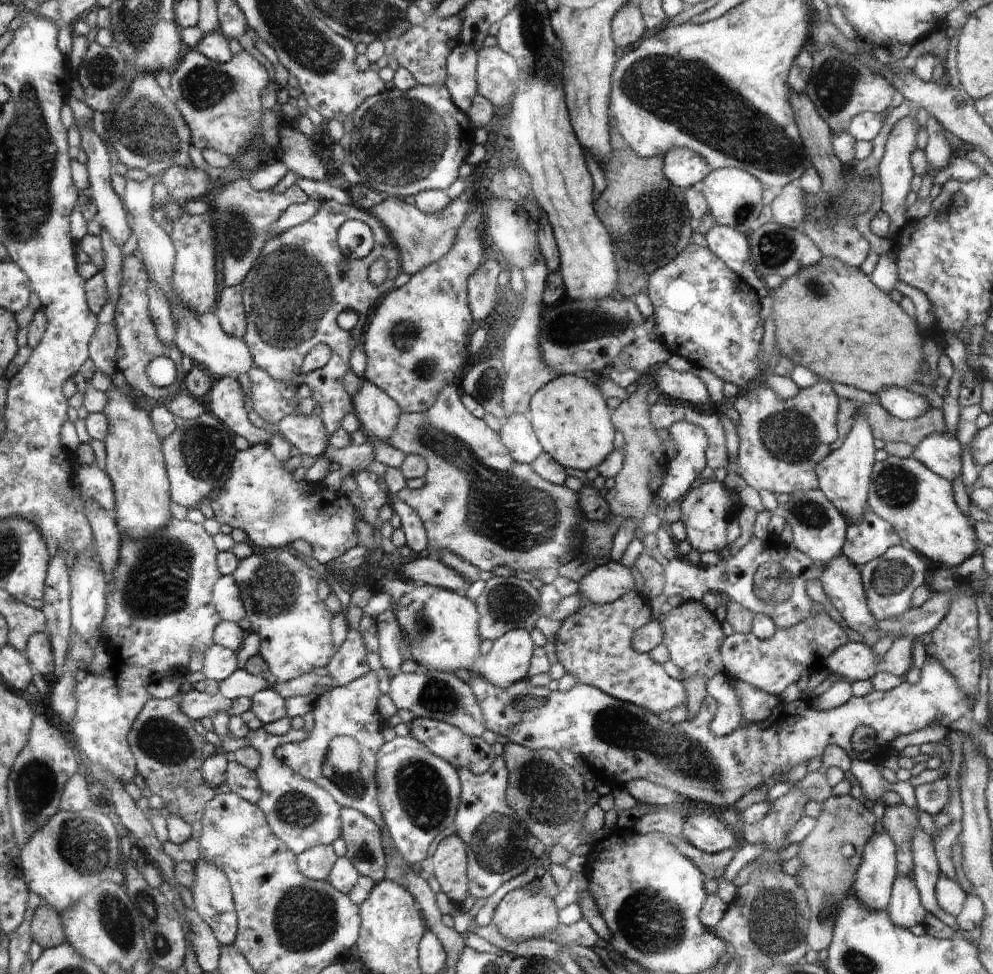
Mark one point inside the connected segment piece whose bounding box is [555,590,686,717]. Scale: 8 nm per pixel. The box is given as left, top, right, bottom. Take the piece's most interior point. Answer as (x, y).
(594, 643)

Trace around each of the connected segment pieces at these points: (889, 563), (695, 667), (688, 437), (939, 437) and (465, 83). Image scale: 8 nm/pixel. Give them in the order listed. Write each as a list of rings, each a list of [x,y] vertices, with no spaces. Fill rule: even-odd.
[[[902,543],[891,546],[878,558],[860,568],[863,587],[867,591],[867,603],[877,621],[892,620],[902,616],[910,606],[912,592],[928,580],[933,566],[923,555]]]
[[[684,601],[680,606],[673,607],[664,615],[661,627],[663,630],[662,643],[668,649],[670,660],[682,670],[685,679],[700,676],[708,681],[718,672],[724,671],[721,644],[725,636],[722,632],[722,624],[701,601]]]
[[[686,421],[674,422],[669,434],[676,442],[676,457],[669,461],[667,474],[656,496],[667,505],[680,501],[691,489],[692,483],[706,468],[705,452],[708,448],[706,430]]]
[[[944,430],[944,432],[932,432],[914,447],[912,458],[919,459],[928,470],[935,471],[942,478],[951,483],[960,476],[962,468],[962,450],[956,436]]]
[[[458,43],[446,60],[445,85],[451,90],[452,98],[460,110],[467,112],[472,98],[477,94],[475,78],[477,69],[477,50]]]

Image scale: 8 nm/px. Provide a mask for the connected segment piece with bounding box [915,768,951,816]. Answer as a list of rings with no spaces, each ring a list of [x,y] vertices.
[[[948,770],[942,778],[932,782],[924,783],[915,790],[917,809],[922,812],[928,812],[931,816],[942,812],[948,804],[950,795],[950,782],[948,782]]]

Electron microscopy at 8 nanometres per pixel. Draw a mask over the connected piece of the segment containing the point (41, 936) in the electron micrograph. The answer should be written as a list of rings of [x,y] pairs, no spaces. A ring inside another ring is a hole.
[[[48,902],[38,907],[33,920],[33,934],[35,941],[44,950],[69,941],[63,915],[54,906],[50,906]]]

